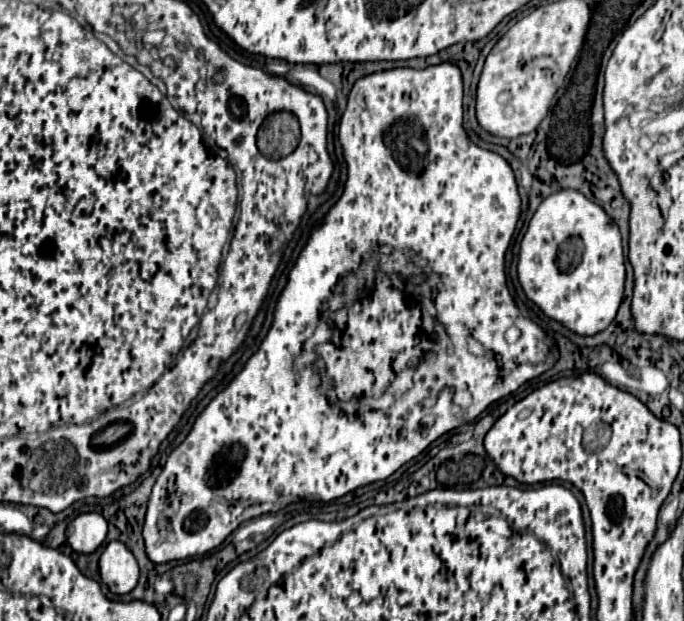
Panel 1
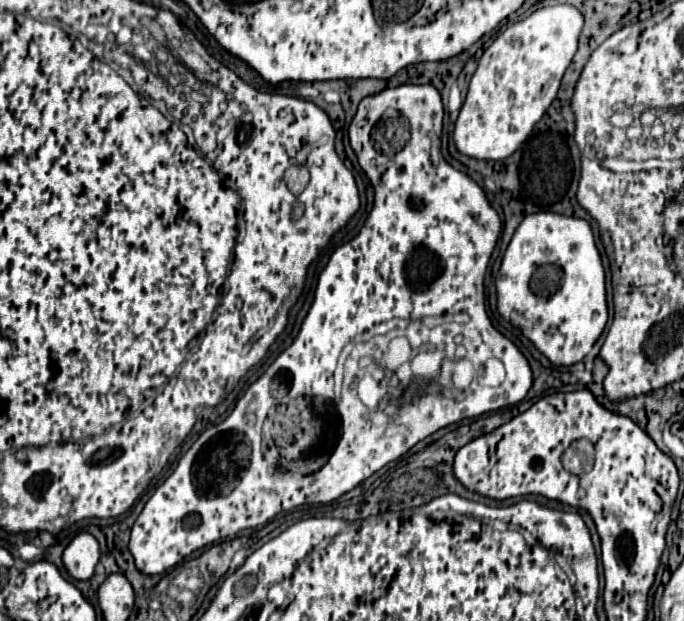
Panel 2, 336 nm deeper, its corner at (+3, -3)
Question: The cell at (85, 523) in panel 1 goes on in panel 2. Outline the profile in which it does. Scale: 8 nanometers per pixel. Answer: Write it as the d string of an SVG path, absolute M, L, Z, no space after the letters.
M79 533L65 549L63 563L73 579L91 579L95 565L99 563L99 543L89 533Z

